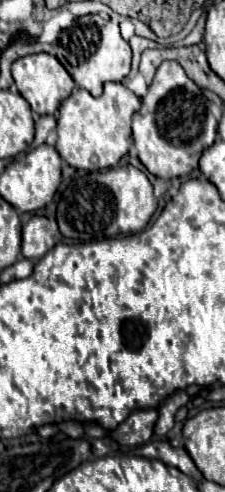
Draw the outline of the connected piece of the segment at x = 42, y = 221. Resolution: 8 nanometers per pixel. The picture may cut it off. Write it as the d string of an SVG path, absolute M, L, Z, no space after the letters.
M33 216L23 228L21 254L29 260L39 260L59 240L61 240L59 230L45 216Z

